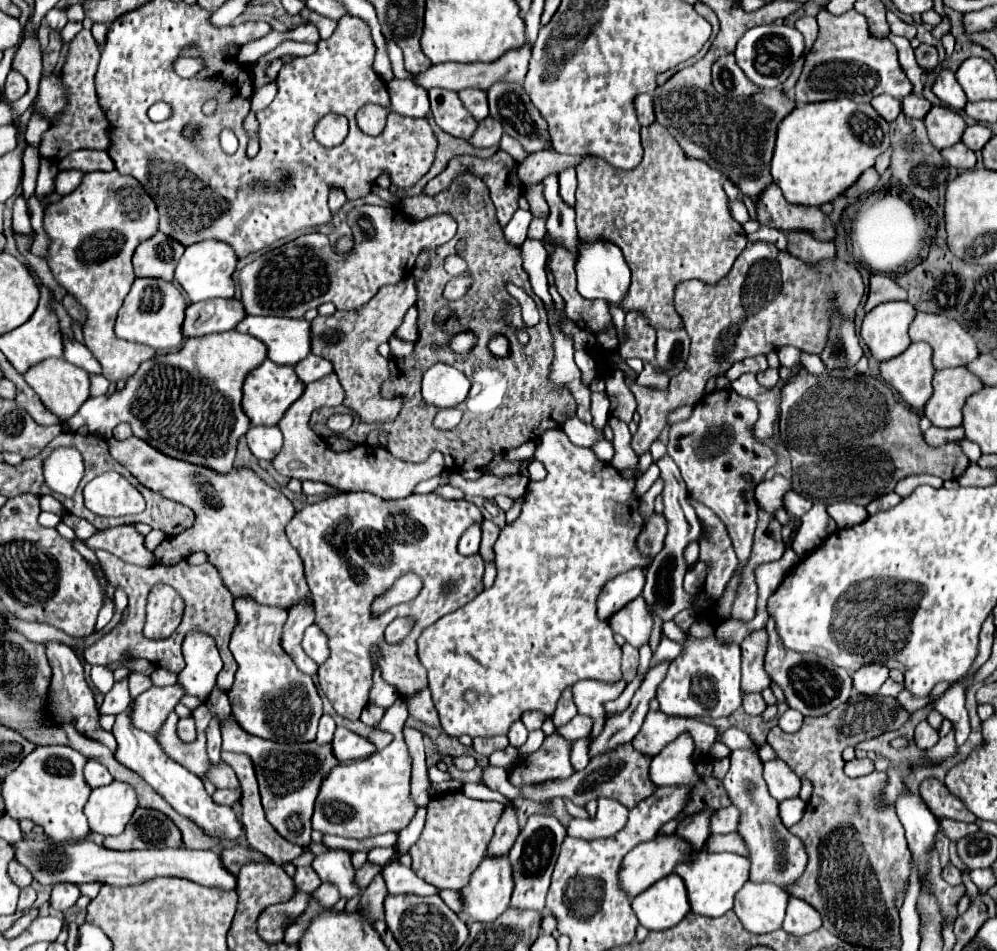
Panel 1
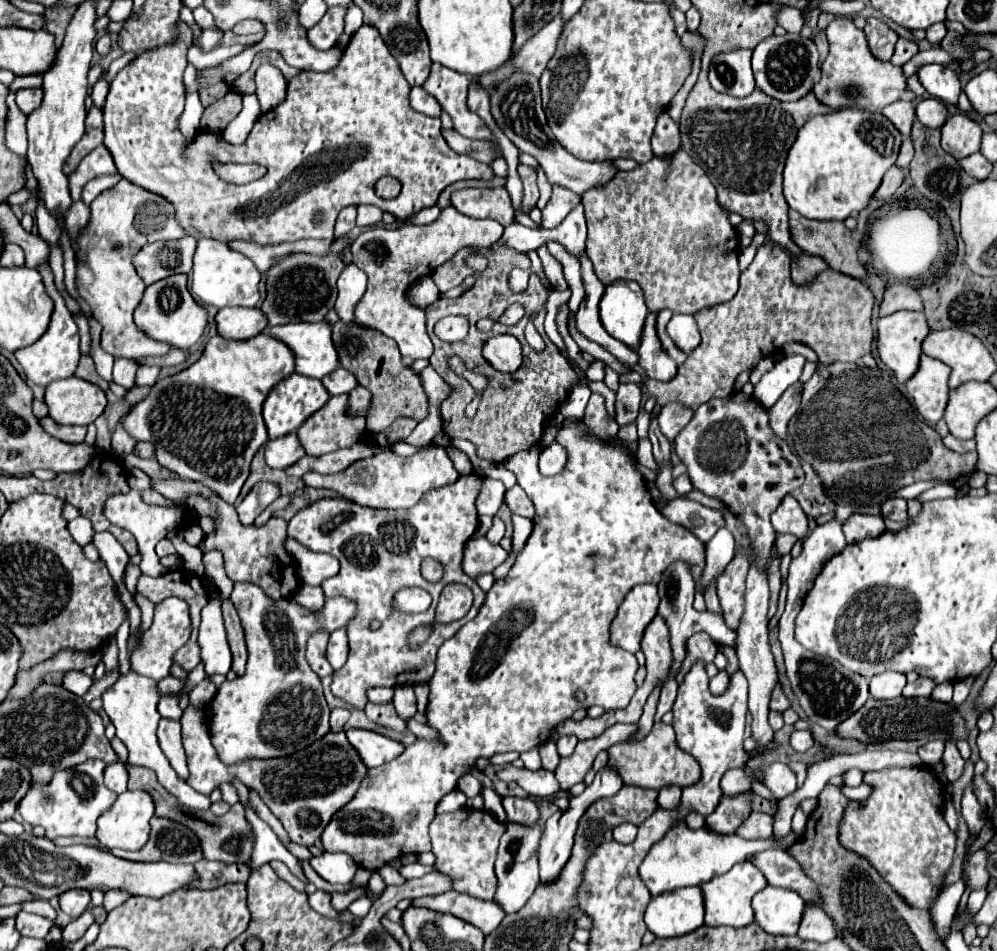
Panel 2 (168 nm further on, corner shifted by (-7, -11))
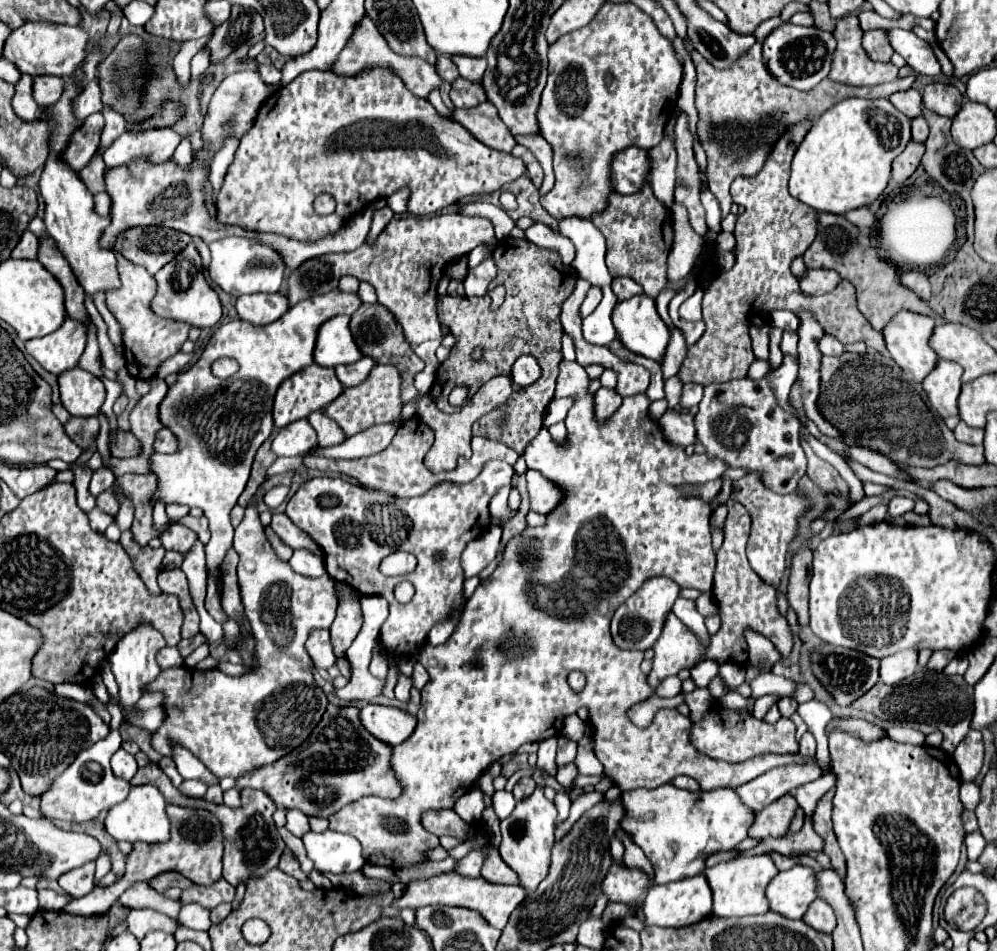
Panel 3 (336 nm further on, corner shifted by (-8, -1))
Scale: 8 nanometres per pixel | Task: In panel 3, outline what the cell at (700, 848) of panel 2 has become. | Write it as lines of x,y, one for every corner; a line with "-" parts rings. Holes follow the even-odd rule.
664,783
656,789
636,789
622,793
628,817
624,817
624,829
632,833
632,839
654,867
656,883
672,883
684,877
694,877
704,871
704,863
712,853
730,851
746,839
752,813
740,805
734,789
712,791
686,791
672,783

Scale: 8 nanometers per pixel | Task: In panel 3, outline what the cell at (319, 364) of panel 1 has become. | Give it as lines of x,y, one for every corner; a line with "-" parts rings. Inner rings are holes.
362,357
362,359
358,359
356,363
350,363
350,365
338,365
336,377
340,379
340,383
344,387
354,387
368,377
368,373
374,365
376,365
376,361
372,361
370,357

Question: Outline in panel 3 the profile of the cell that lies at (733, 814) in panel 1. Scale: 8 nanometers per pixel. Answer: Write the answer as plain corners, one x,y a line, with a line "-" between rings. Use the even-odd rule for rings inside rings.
784,795
776,799
774,803
770,803
768,807
764,807
754,815
754,823
750,825
748,835
758,839
784,837
796,809
798,809
798,803
792,795

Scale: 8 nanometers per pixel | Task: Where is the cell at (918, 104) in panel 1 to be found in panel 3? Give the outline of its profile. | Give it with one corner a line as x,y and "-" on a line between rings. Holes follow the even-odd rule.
930,83
922,91
922,101
924,107
944,115
944,117
954,117
954,113
962,107
962,95
954,85
946,83

